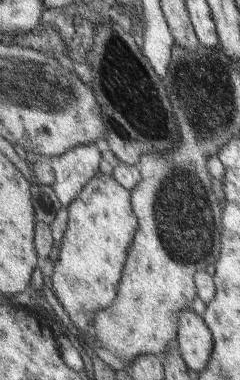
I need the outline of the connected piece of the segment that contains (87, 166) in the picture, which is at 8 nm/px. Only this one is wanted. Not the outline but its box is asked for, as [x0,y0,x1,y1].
[52,143,101,207]

